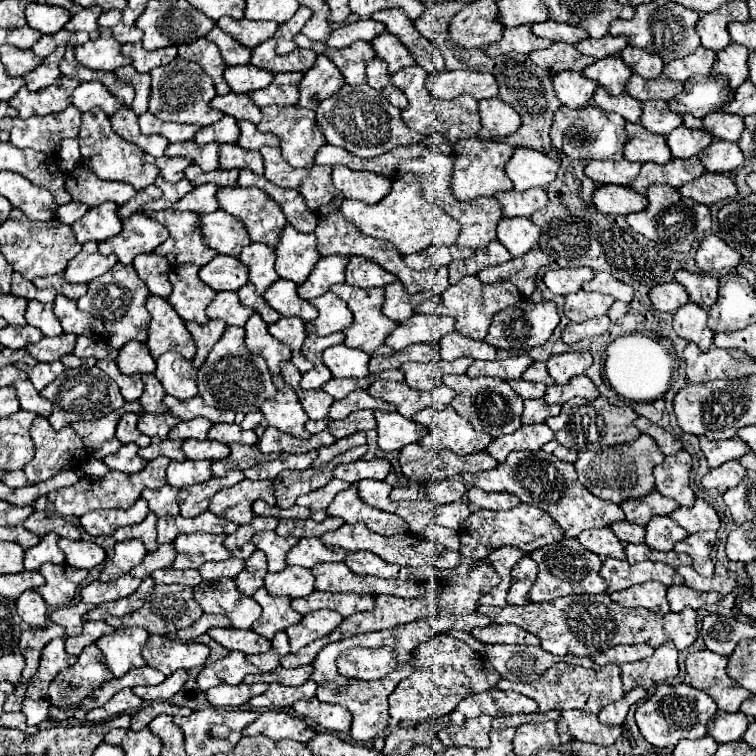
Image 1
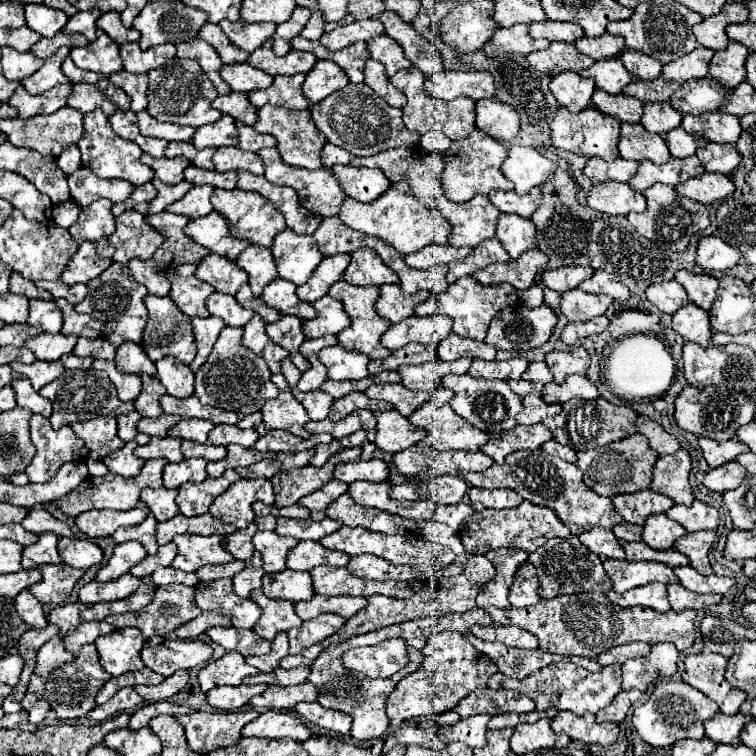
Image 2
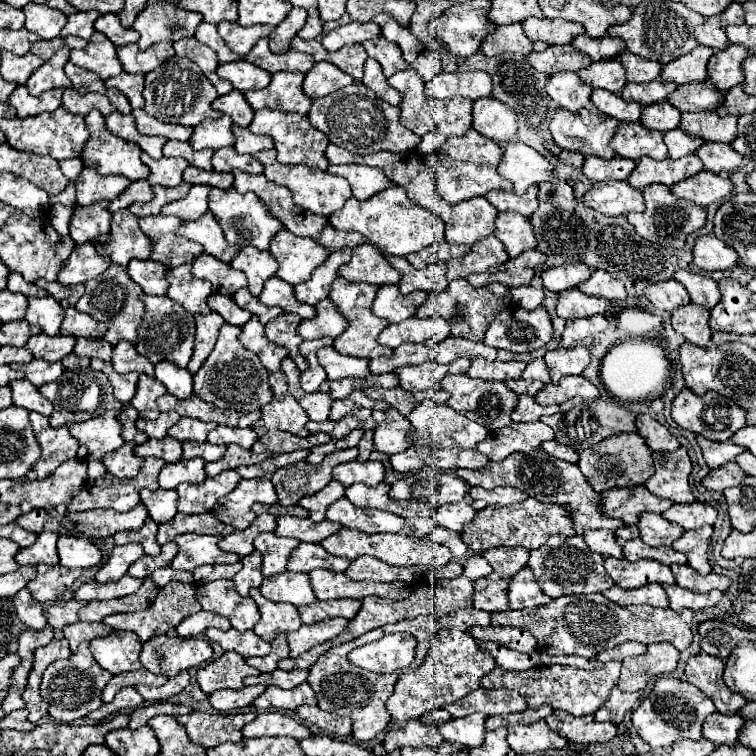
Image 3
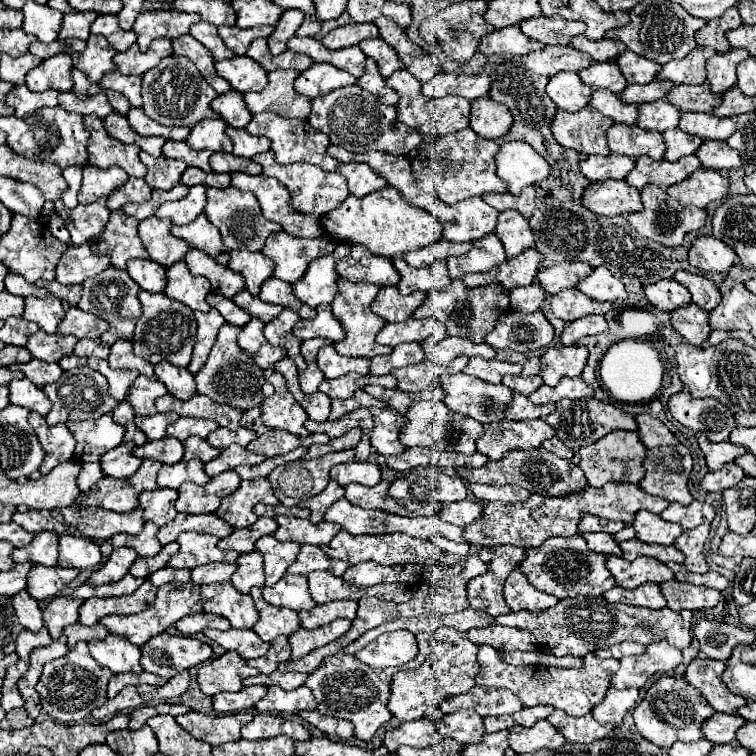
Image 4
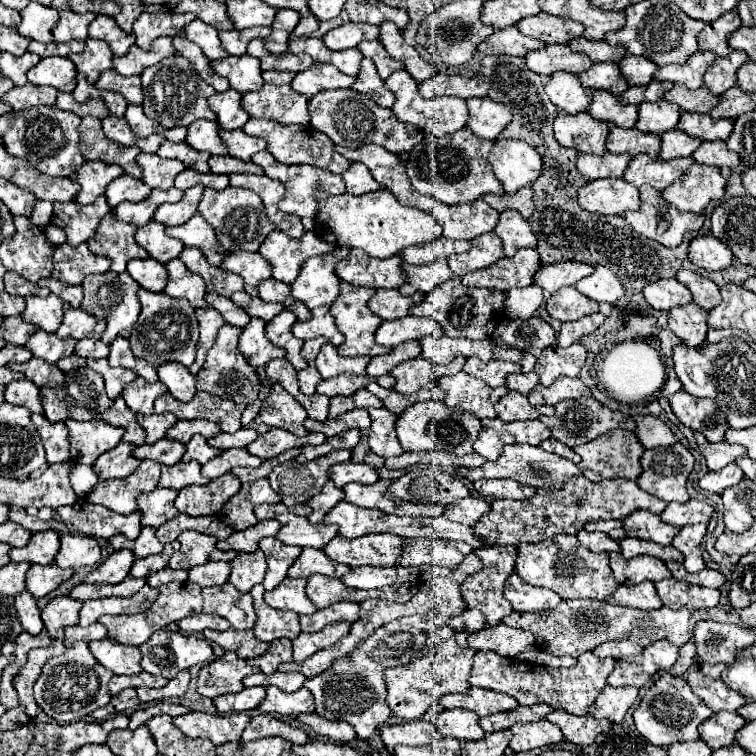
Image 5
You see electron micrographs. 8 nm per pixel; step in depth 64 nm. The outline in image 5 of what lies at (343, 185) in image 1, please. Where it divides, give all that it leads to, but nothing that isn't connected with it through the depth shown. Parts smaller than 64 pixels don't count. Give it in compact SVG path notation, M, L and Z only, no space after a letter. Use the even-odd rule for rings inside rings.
M360 162L350 164L350 168L344 170L342 178L346 182L346 192L348 194L358 194L360 196L360 194L368 194L368 192L374 192L374 190L380 188L380 184L372 178L370 170Z

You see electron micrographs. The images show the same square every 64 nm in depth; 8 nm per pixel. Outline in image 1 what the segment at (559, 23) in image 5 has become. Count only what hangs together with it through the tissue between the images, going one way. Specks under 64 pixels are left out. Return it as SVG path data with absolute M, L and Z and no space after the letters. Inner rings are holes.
M546 20L542 24L532 24L532 32L540 38L548 38L552 42L568 42L568 44L578 44L580 40L588 38L588 34L582 28L558 24L552 20Z

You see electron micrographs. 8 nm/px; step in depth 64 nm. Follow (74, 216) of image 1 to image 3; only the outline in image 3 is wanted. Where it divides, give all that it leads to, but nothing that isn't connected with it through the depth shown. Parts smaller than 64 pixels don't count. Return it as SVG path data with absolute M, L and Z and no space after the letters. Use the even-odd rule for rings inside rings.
M54 204L52 206L52 226L56 228L58 234L68 234L68 226L70 226L70 218L72 218L72 212L74 208L72 206L66 206L66 204Z

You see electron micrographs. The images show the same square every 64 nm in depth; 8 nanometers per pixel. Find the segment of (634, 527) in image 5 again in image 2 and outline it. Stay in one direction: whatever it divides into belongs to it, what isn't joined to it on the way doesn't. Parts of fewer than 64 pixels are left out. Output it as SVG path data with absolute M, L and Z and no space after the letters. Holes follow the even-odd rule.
M654 514L644 524L644 542L654 550L668 550L674 546L678 538L682 538L686 530L670 520L666 514Z

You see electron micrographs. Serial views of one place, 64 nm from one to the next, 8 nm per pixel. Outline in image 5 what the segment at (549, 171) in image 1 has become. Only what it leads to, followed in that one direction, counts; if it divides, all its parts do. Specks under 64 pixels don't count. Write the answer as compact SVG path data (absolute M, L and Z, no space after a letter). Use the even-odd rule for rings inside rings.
M496 140L488 160L508 194L532 184L542 172L542 158L534 148L518 140Z

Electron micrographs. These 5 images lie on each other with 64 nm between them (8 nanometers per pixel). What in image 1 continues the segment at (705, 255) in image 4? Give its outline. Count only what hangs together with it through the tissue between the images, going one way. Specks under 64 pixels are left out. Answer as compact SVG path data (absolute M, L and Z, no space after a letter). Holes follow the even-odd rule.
M712 234L700 242L700 248L696 252L696 266L704 272L714 272L738 266L740 258L740 252L736 252L724 240Z

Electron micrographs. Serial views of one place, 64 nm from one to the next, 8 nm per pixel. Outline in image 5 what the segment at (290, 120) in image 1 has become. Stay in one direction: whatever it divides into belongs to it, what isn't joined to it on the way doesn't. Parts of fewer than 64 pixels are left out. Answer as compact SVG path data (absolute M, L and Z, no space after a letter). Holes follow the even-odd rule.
M250 118L244 124L242 130L250 136L260 136L260 138L268 140L268 150L272 152L272 156L278 162L284 162L284 164L312 164L312 166L318 166L318 168L326 168L334 174L342 174L350 166L350 162L342 154L334 152L332 140L328 136L324 136L322 132L316 132L316 128L312 128L310 124L286 126L286 124L278 124L274 120Z

